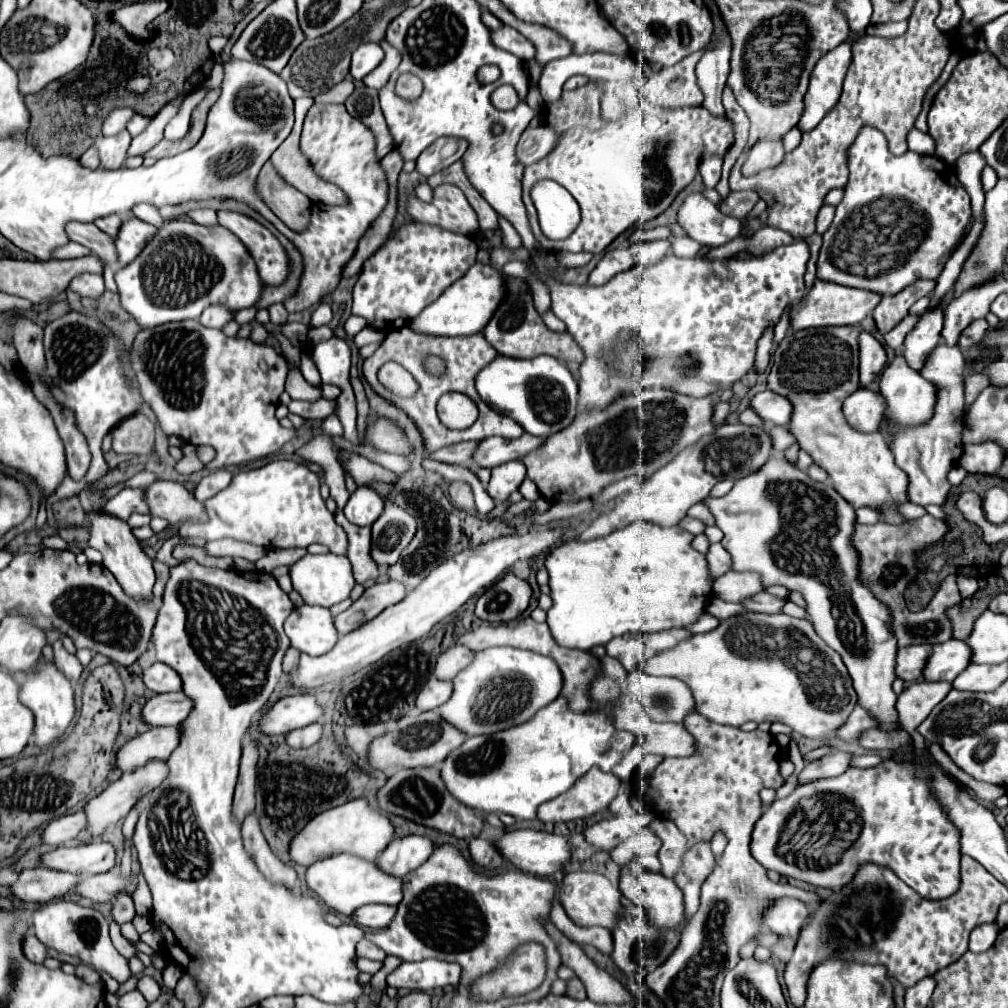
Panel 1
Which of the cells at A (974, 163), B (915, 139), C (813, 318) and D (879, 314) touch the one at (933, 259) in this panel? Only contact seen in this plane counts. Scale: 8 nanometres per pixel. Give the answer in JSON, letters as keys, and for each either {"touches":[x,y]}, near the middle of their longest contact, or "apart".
{"A":{"touches":[969,201]},"B":{"touches":[918,153]},"C":{"touches":[850,286]},"D":{"touches":[909,285]}}

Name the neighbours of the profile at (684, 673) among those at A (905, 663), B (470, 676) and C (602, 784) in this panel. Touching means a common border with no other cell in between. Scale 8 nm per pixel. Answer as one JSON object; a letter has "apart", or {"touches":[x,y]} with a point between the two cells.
{"A":"apart","B":"apart","C":"apart"}

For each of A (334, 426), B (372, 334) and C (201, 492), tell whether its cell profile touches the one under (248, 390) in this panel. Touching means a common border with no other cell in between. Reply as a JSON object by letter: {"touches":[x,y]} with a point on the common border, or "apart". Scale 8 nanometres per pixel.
{"A":"apart","B":"apart","C":{"touches":[219,468]}}

